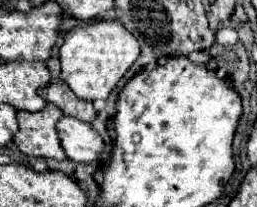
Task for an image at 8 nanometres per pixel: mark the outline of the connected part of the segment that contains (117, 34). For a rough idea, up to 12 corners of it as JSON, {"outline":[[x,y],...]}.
{"outline":[[120,22],[72,28],[60,78],[108,100],[140,56]]}

